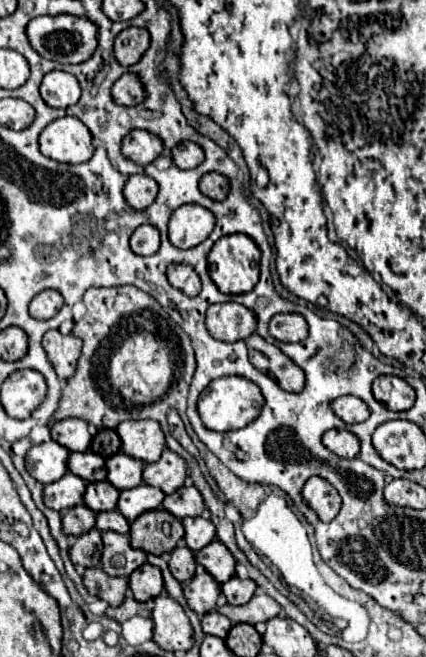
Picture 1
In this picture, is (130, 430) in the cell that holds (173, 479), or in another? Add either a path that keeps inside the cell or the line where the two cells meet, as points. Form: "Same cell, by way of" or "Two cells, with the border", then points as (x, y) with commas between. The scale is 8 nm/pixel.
Two cells, with the border (145, 464), (155, 463), (156, 461), (159, 461), (160, 457), (162, 456), (162, 453), (164, 452), (164, 449), (167, 448)

